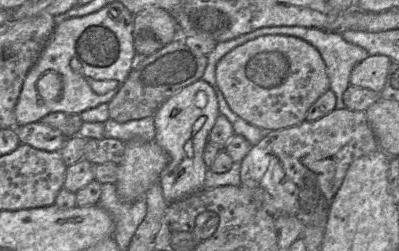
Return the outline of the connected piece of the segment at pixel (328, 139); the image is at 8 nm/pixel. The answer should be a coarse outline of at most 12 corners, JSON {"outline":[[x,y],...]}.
{"outline":[[364,111],[267,132],[241,186],[274,218],[326,226],[350,164],[377,149]]}

